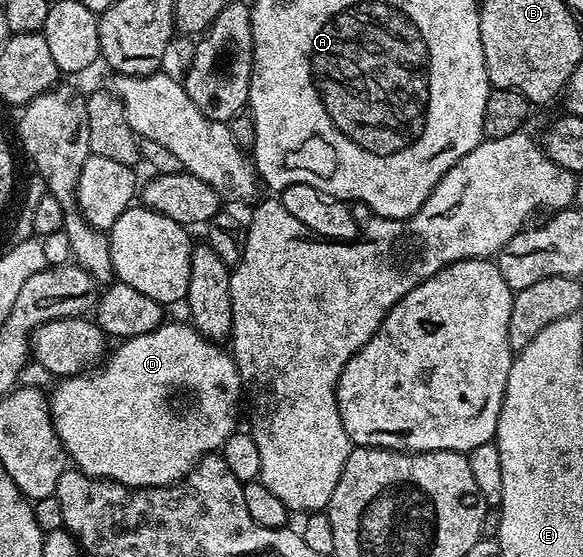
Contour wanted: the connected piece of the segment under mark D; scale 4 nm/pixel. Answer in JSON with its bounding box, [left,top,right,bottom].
[50,321,243,489]

